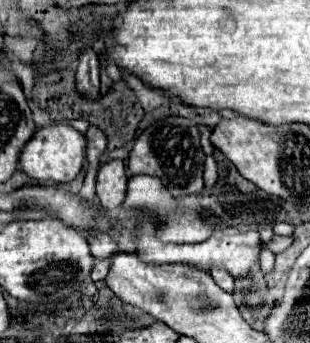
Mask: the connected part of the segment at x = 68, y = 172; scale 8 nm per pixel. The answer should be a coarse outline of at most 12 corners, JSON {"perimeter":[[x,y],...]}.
{"perimeter":[[71,125],[37,129],[21,151],[27,177],[69,183],[85,161]]}

